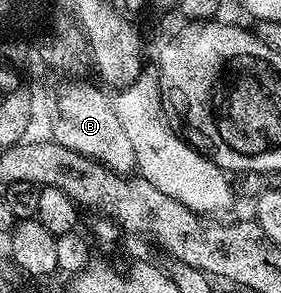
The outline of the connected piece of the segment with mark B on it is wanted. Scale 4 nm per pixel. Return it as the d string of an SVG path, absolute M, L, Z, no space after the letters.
M81 88L70 92L60 104L60 113L51 120L52 139L67 146L67 150L75 150L75 154L83 154L92 160L98 160L113 172L129 174L137 167L135 150L131 146L131 138L123 131L123 122L119 122L119 114L115 114L113 100L104 91L94 92L92 88Z

